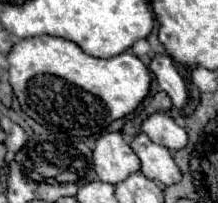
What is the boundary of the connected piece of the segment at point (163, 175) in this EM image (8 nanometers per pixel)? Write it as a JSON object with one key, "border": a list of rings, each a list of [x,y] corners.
{"border":[[[143,132],[131,140],[131,148],[141,158],[141,172],[147,178],[157,180],[165,186],[177,184],[181,180],[181,170],[175,164],[169,148],[153,144]]]}

